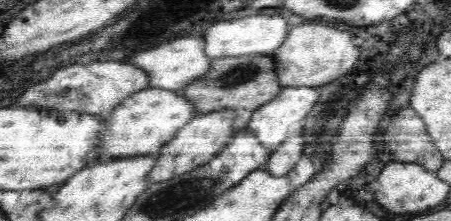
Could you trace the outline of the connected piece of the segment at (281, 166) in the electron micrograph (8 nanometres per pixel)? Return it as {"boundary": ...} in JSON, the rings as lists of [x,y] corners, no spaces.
{"boundary":[[[300,127],[284,143],[281,143],[275,150],[271,151],[269,161],[263,169],[276,177],[286,175],[300,161],[303,143],[303,131]]]}

